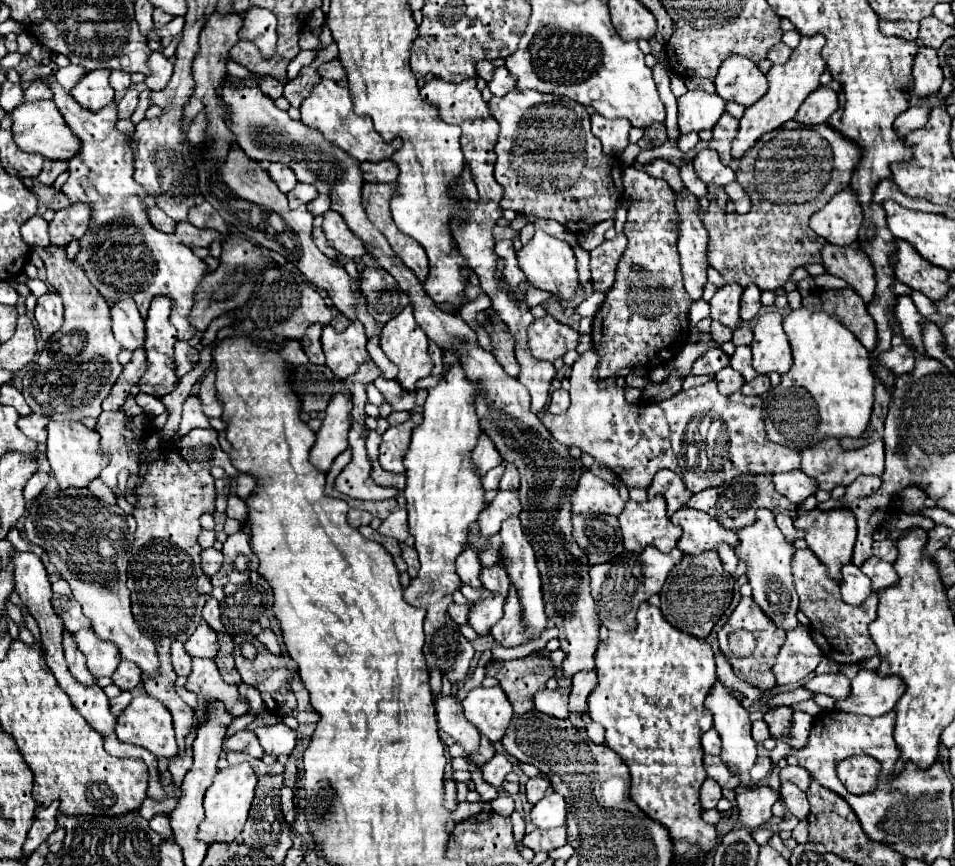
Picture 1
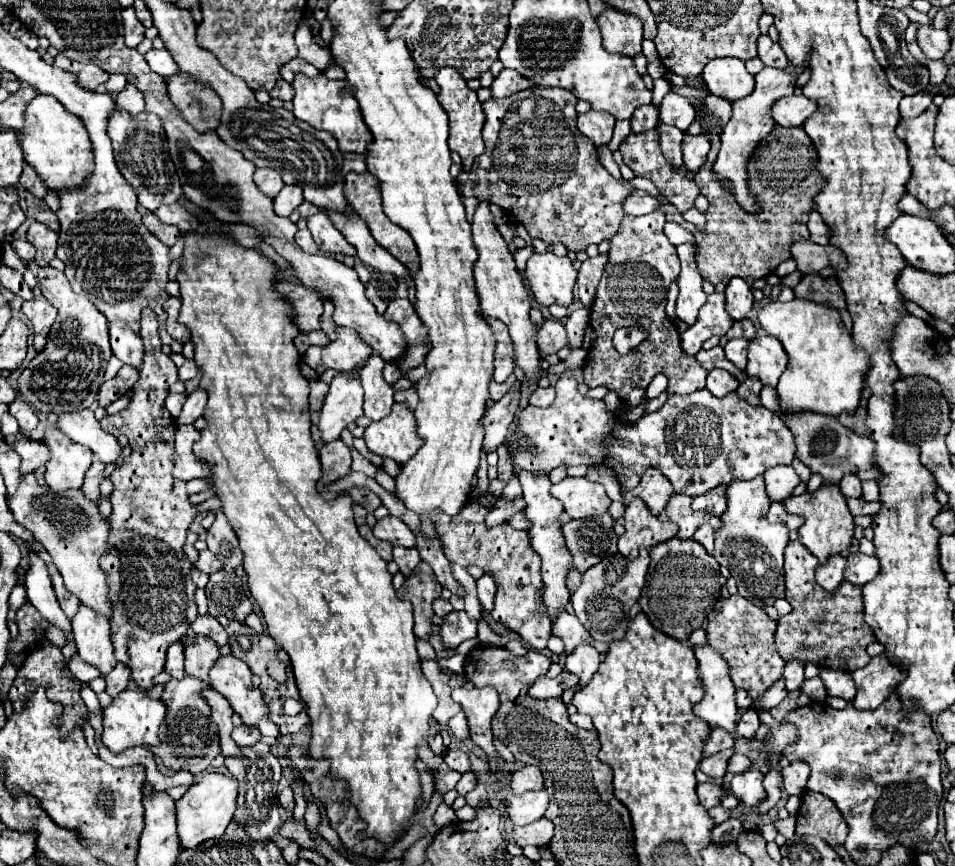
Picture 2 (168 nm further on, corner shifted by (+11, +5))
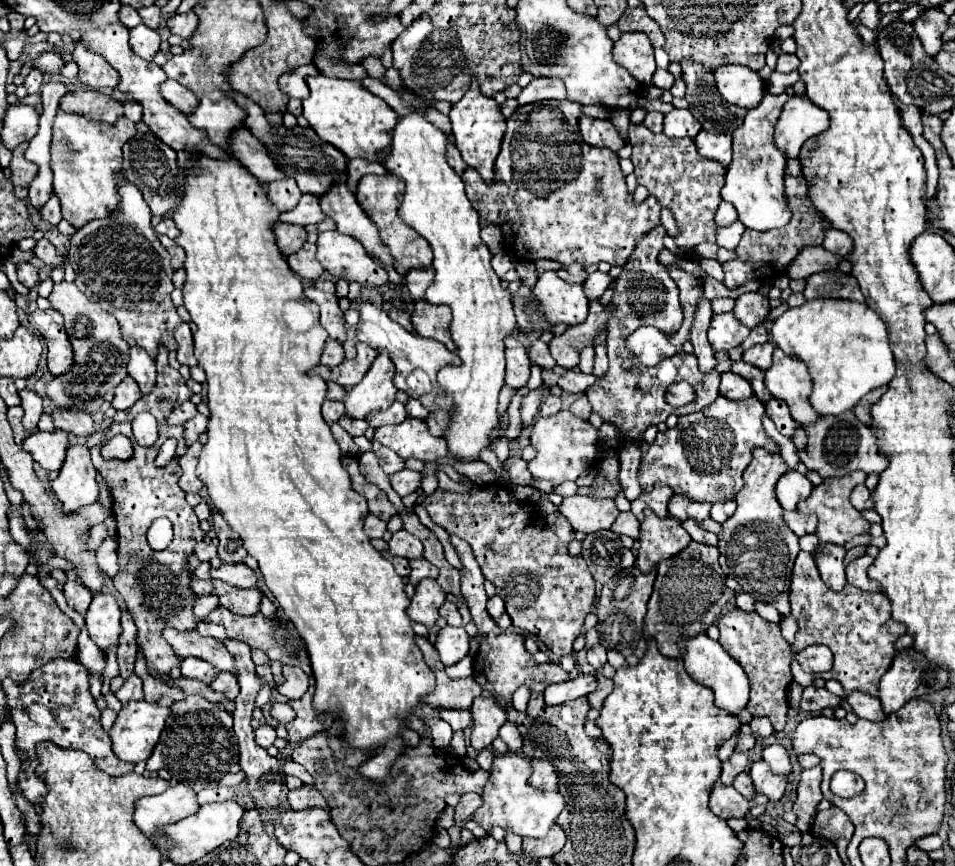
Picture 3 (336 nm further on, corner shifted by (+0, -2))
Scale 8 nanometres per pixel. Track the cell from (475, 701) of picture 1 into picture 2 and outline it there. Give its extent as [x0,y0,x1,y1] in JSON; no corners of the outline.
[453,687,499,759]

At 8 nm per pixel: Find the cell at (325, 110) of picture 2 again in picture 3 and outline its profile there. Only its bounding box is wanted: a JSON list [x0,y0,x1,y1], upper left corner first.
[302,74,396,162]

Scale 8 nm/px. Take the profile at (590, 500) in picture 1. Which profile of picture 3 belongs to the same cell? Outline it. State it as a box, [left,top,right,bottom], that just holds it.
[558,494,620,534]

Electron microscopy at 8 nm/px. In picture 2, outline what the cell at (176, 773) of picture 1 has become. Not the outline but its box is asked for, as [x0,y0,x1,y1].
[149,677,219,773]

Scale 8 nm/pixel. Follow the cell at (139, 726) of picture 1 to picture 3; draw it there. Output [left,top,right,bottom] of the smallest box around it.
[110,700,170,764]

